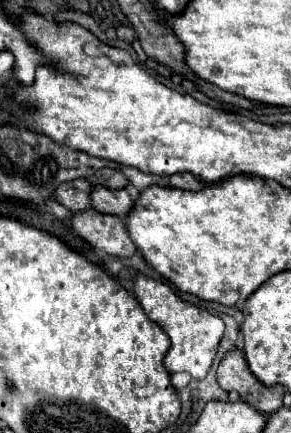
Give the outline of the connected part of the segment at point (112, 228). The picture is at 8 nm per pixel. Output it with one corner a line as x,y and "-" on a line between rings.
90,208
86,212
76,212
70,226
84,240
112,256
130,258
136,252
136,246
124,228
124,220
118,216
102,214

